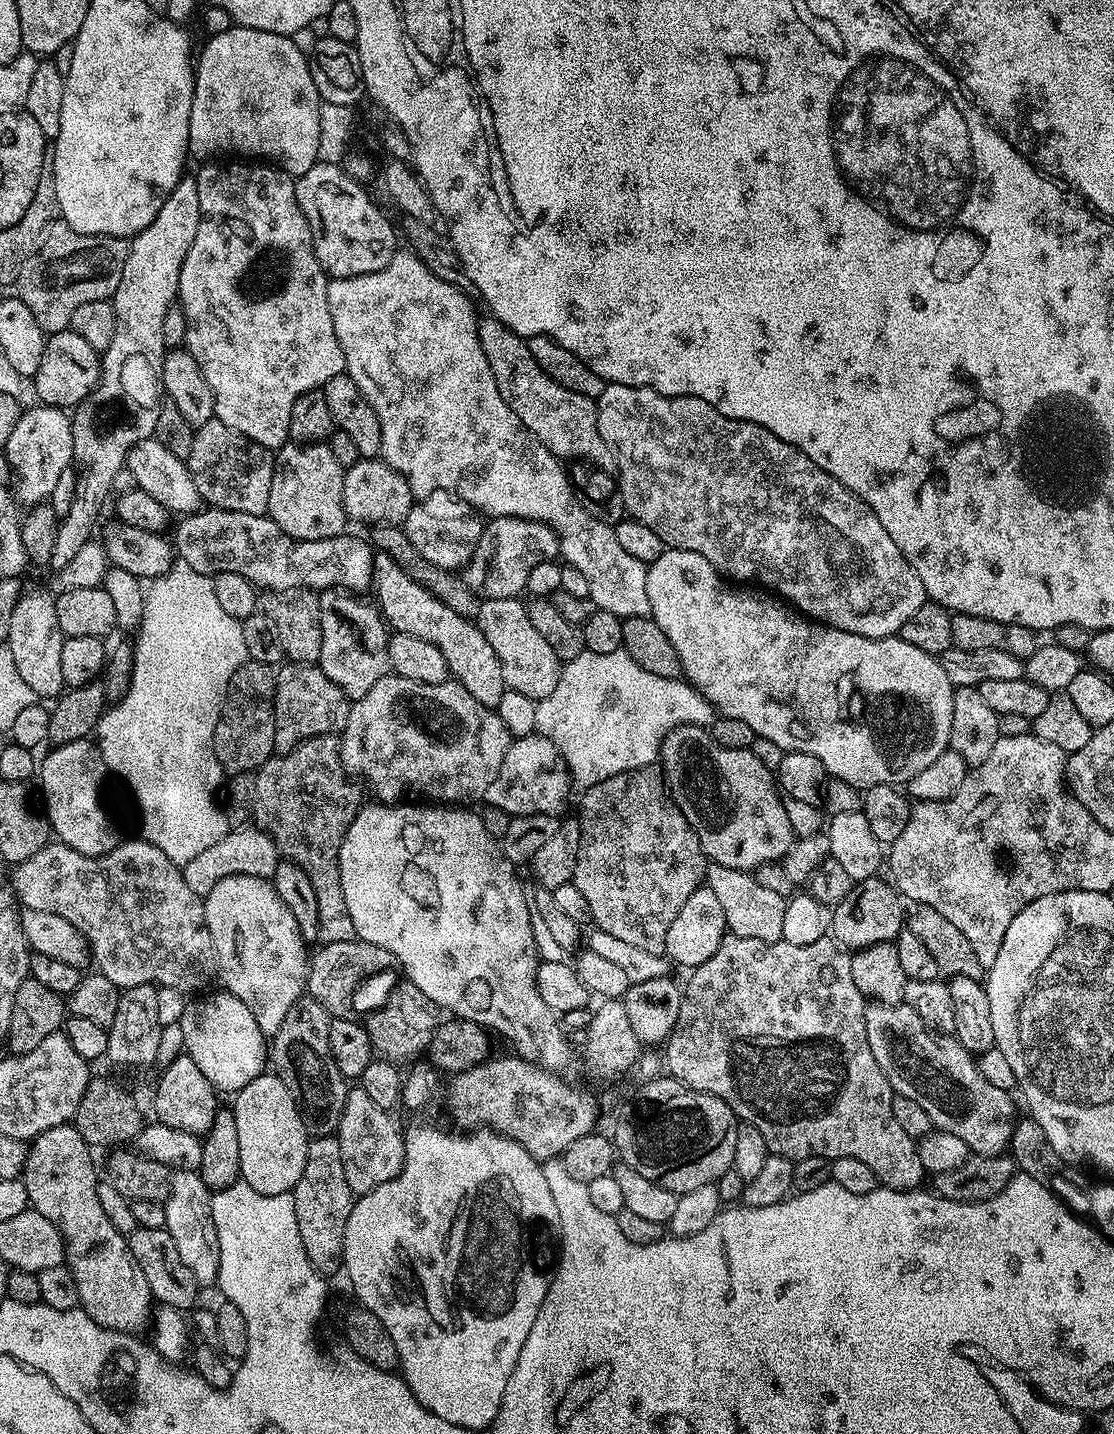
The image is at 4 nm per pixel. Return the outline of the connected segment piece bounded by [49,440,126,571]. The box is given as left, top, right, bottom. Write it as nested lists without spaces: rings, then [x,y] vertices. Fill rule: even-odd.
[[[73,440],[73,468],[75,470],[74,499],[69,513],[60,519],[57,540],[53,545],[53,553],[49,567],[56,571],[66,566],[82,550],[86,542],[93,539],[104,504],[112,494],[114,477],[118,470],[125,467],[126,454],[123,449],[103,448],[96,440]]]

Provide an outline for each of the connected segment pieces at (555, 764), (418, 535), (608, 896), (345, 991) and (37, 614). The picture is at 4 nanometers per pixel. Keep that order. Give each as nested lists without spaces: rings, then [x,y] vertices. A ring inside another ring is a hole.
[[[531,734],[520,739],[513,739],[512,745],[506,750],[506,758],[502,758],[502,766],[494,782],[490,782],[486,800],[491,807],[502,810],[511,817],[530,814],[559,817],[560,811],[568,804],[568,791],[573,791],[573,788],[572,775],[569,774],[564,759],[560,757],[558,746],[554,746],[554,742],[550,742],[545,736]]]
[[[441,491],[419,497],[413,503],[402,527],[406,538],[410,538],[414,550],[418,550],[418,554],[422,554],[426,562],[434,562],[434,566],[449,570],[463,569],[486,531],[481,513],[468,505],[460,496]]]
[[[656,766],[619,772],[606,778],[606,782],[583,789],[581,796],[584,797],[580,800],[578,813],[580,849],[571,883],[585,896],[586,906],[590,906],[591,923],[606,930],[606,934],[614,934],[614,938],[622,938],[622,942],[630,942],[630,946],[636,946],[638,950],[663,953],[670,922],[674,922],[686,898],[706,880],[710,861],[704,855],[696,832],[669,796],[663,771]]]
[[[353,938],[346,942],[334,942],[317,947],[312,956],[312,965],[308,968],[307,995],[314,997],[321,1006],[328,1011],[329,1017],[343,1017],[348,1011],[348,1003],[352,995],[360,988],[363,980],[384,972],[387,968],[397,967],[394,954],[385,948],[375,948],[373,944],[366,944]]]
[[[28,592],[17,599],[14,610],[10,614],[10,630],[6,645],[14,654],[15,665],[22,674],[23,681],[30,686],[36,698],[42,696],[59,697],[65,691],[62,678],[62,646],[65,635],[58,626],[55,599],[44,592]]]

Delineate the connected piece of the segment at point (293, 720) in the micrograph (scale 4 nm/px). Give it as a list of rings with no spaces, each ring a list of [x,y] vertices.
[[[291,662],[285,663],[276,672],[276,700],[272,705],[274,706],[274,746],[276,752],[280,754],[294,750],[303,740],[343,730],[352,709],[348,695],[338,686],[334,686],[334,682],[326,678],[321,668],[314,664]]]

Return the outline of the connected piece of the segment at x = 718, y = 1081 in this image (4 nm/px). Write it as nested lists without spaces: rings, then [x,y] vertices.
[[[725,935],[722,946],[714,950],[714,954],[702,966],[691,969],[688,985],[685,983],[680,997],[680,1009],[678,1010],[678,1022],[676,1029],[666,1041],[663,1049],[664,1060],[668,1063],[667,1075],[674,1080],[681,1080],[688,1088],[699,1092],[711,1092],[713,1096],[722,1098],[726,1106],[737,1118],[745,1124],[753,1124],[766,1138],[766,1146],[769,1153],[774,1156],[784,1156],[790,1161],[821,1156],[823,1160],[833,1161],[839,1156],[846,1158],[858,1158],[858,1162],[866,1162],[870,1170],[874,1170],[877,1181],[883,1187],[896,1188],[900,1192],[916,1190],[926,1180],[926,1173],[922,1162],[916,1157],[917,1141],[902,1126],[898,1126],[894,1119],[892,1109],[893,1090],[886,1074],[874,1062],[874,1054],[870,1054],[870,1046],[866,1038],[866,1024],[864,1022],[864,1009],[866,998],[854,986],[854,974],[852,973],[852,956],[841,945],[831,938],[825,938],[813,942],[808,946],[794,946],[782,939],[777,944],[758,942],[754,938],[742,938],[741,936]]]

